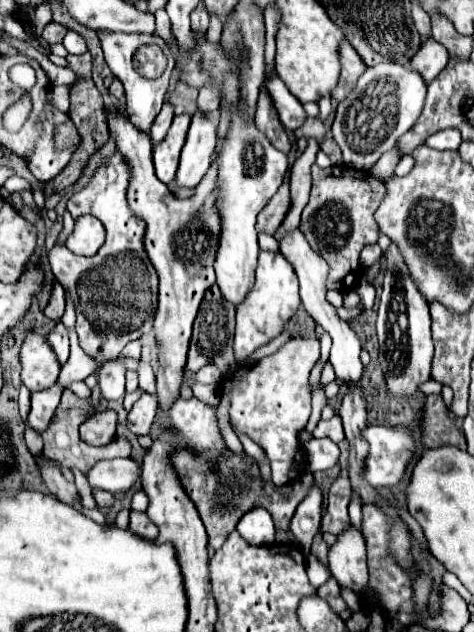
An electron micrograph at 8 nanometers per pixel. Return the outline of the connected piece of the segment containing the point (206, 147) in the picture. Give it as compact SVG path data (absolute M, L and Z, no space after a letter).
M197 108L191 118L175 182L185 188L195 188L213 162L215 146L217 146L217 122Z

